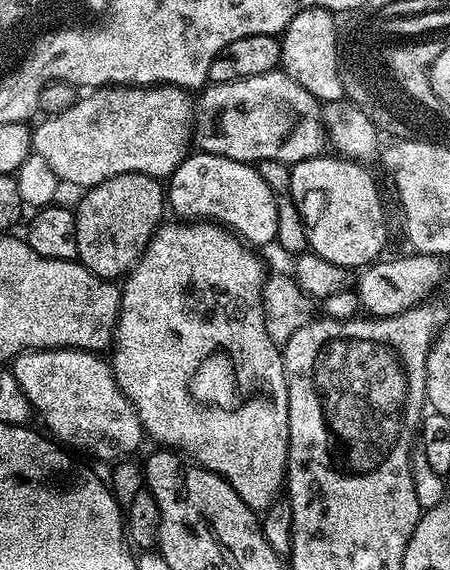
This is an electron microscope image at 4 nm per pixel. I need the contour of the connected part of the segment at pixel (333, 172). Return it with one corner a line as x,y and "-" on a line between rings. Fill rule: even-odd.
320,154
290,165
289,195
299,206
310,251
325,258
325,262
333,262
342,268
362,270
384,255
383,247
387,244
387,212
383,209
383,200
379,197
379,188
375,185
374,178
363,169
366,167
362,163
340,158
335,154
327,155

